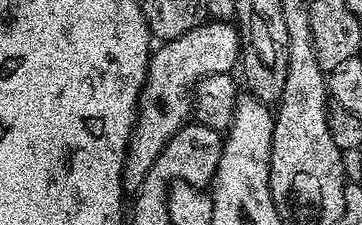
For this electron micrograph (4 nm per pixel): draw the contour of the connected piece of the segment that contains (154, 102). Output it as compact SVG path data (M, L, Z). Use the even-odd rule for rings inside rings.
M227 19L208 20L185 35L163 41L160 46L151 54L151 66L147 68L135 126L131 129L131 141L127 145L127 158L123 164L123 188L127 191L141 187L165 143L177 135L182 125L192 120L193 90L199 81L214 73L231 73L234 65L236 68L241 61L241 34Z

